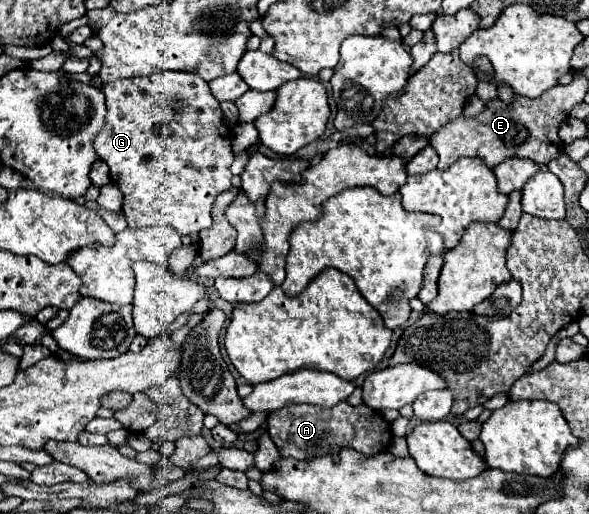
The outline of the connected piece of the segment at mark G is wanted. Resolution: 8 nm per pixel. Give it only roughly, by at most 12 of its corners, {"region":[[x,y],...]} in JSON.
{"region":[[196,73],[106,83],[128,227],[212,225],[232,133]]}

